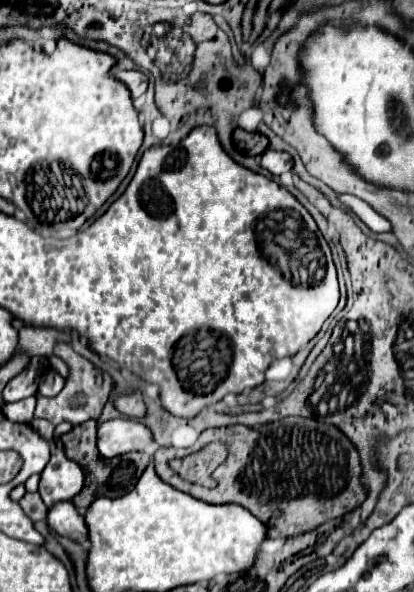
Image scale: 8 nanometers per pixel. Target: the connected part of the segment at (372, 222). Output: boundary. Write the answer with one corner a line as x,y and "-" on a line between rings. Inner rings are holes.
338,195
338,199
340,199
340,203
342,203
344,207
352,209
374,233
390,231
390,223
388,223
382,215
378,215
372,207
368,207
362,199
356,199
354,195

